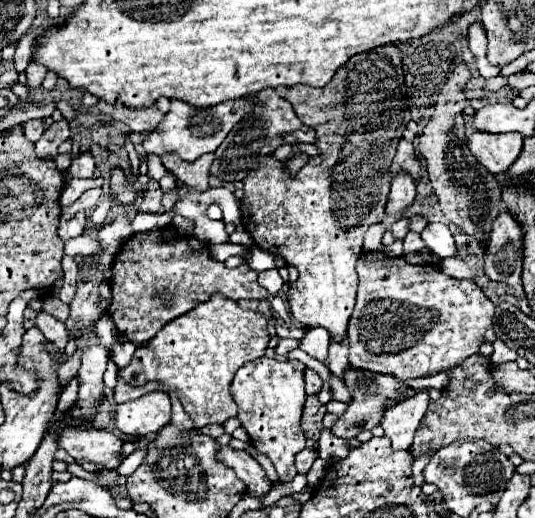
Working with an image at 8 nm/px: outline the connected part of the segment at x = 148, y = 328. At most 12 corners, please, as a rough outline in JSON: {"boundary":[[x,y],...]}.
{"boundary":[[136,232],[114,260],[108,314],[146,346],[220,292],[264,300],[248,264],[194,236]]}

